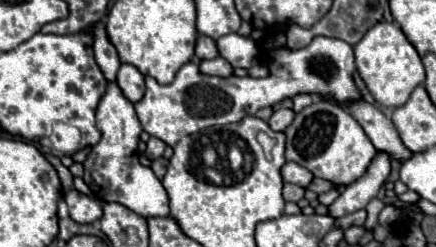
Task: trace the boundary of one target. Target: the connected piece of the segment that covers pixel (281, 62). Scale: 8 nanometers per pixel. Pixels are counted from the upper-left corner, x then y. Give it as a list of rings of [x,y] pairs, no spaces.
[[[273,32],[261,42],[261,46],[267,46],[263,48],[263,60],[271,70],[267,78],[209,76],[203,74],[195,62],[187,62],[185,66],[181,66],[175,80],[167,86],[161,86],[155,78],[147,76],[145,96],[139,102],[135,102],[135,110],[143,130],[149,136],[163,140],[167,146],[175,146],[187,134],[195,134],[215,124],[239,122],[245,116],[253,116],[259,108],[275,106],[283,98],[293,98],[301,92],[319,94],[339,104],[347,104],[355,98],[361,98],[359,90],[353,84],[355,56],[353,48],[347,42],[321,36],[315,38],[309,46],[289,52],[283,48],[285,34]]]

